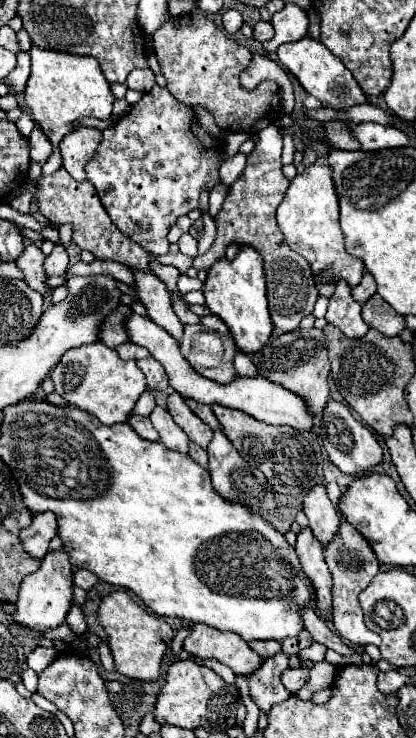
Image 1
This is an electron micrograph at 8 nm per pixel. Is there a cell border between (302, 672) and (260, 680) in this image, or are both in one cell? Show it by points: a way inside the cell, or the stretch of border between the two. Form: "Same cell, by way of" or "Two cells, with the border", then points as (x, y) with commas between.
Two cells, with the border (290, 668), (285, 669), (285, 671), (283, 671), (283, 674), (281, 675), (281, 683), (282, 686), (285, 686), (289, 690), (289, 693), (292, 694)

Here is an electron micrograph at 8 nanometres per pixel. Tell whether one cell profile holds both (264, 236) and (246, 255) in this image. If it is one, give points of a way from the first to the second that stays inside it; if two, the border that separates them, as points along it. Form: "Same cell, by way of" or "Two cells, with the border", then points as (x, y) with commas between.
Two cells, with the border (207, 271), (225, 255), (225, 251), (231, 243), (252, 245), (264, 259), (268, 308), (275, 329)

